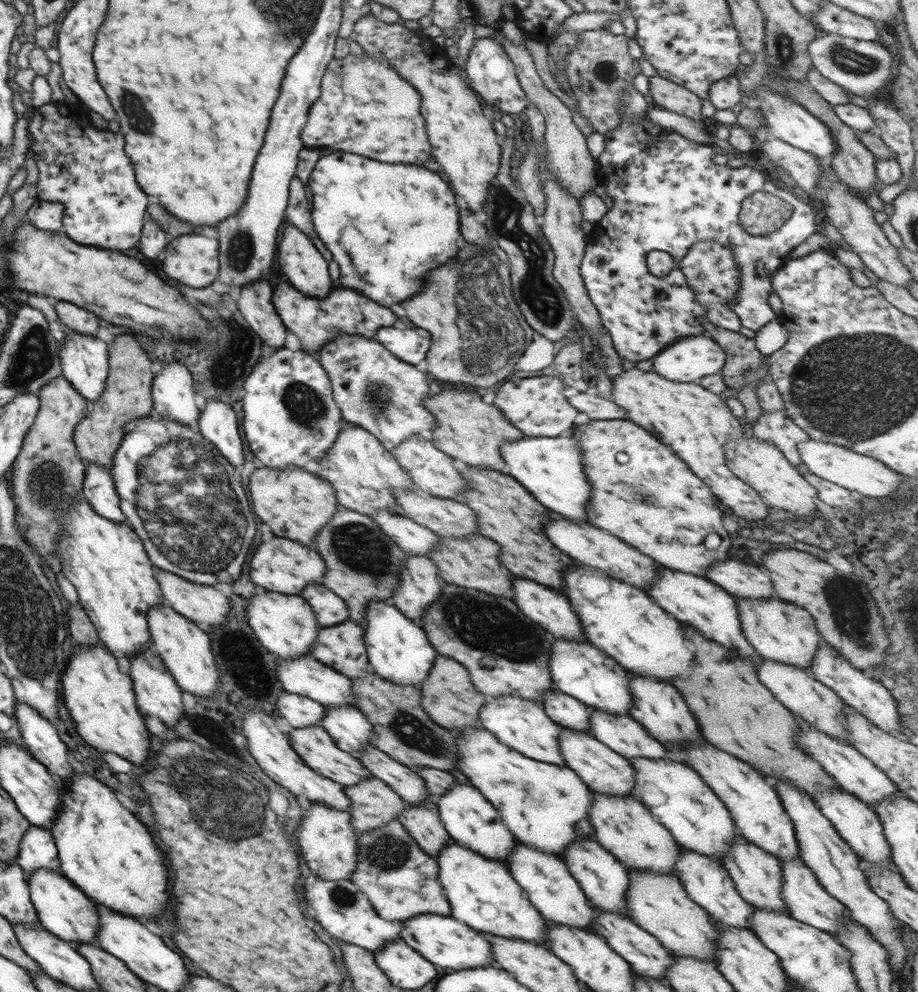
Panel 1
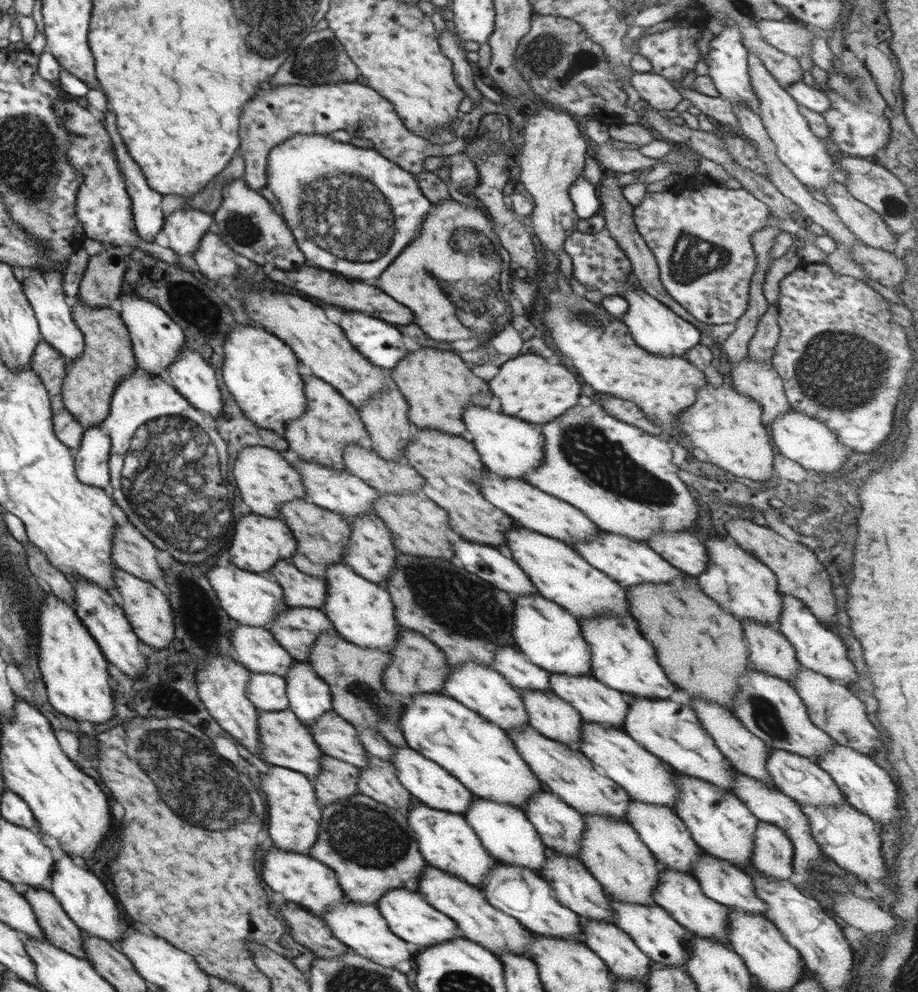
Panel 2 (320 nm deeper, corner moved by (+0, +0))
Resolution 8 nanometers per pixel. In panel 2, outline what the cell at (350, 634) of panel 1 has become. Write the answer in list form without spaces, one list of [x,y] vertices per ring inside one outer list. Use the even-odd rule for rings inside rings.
[[[290,606],[284,607],[283,611],[275,616],[269,631],[292,658],[295,658],[296,661],[306,662],[309,662],[311,648],[320,635],[336,633],[332,622],[322,610]]]

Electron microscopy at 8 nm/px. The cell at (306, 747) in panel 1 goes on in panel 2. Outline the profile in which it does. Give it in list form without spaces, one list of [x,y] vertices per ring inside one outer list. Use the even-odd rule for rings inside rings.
[[[289,708],[278,712],[258,710],[257,713],[259,744],[261,744],[259,758],[268,765],[289,768],[308,777],[315,777],[320,772],[323,752],[312,738],[308,725],[304,725]]]

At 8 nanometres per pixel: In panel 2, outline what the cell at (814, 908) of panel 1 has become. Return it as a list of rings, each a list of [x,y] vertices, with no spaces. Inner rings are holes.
[[[759,820],[753,841],[751,864],[757,871],[764,873],[765,879],[796,879],[793,872],[793,842],[784,830]]]

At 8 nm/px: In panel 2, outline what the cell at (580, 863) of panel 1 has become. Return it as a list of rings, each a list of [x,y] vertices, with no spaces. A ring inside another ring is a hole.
[[[548,789],[536,793],[525,804],[524,811],[548,849],[579,860],[580,841],[585,829],[582,814]]]

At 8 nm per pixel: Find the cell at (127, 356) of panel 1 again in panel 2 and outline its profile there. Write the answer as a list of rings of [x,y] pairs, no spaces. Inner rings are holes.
[[[78,295],[71,311],[76,326],[82,331],[84,348],[79,359],[67,362],[62,399],[64,407],[86,430],[108,418],[112,393],[126,375],[135,371],[137,360],[128,329],[117,311],[111,307],[89,307]]]

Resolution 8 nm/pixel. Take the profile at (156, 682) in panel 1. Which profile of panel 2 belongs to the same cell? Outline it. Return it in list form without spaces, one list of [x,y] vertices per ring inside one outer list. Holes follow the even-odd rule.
[[[68,576],[68,579],[76,592],[74,609],[88,632],[98,643],[108,662],[116,665],[131,680],[132,678],[142,680],[142,672],[147,670],[147,660],[138,649],[139,638],[132,630],[123,608],[114,603],[114,599],[107,590],[100,588],[97,584],[90,583],[84,577],[70,578]]]

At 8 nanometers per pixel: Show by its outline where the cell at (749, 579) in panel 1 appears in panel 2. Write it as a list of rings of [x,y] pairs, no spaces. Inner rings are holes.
[[[659,532],[647,546],[672,566],[697,577],[707,567],[706,545],[688,532]]]

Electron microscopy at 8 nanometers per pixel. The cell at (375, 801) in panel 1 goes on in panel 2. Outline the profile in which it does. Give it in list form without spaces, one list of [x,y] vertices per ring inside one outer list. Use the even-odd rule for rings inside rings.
[[[323,754],[320,772],[310,779],[321,805],[334,804],[360,794],[357,785],[359,768],[327,754]]]

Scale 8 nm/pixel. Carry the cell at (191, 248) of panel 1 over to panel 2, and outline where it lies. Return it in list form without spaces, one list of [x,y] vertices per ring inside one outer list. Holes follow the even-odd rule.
[[[182,203],[165,215],[162,234],[168,238],[168,248],[178,256],[190,255],[199,247],[204,233],[213,222],[213,215]]]

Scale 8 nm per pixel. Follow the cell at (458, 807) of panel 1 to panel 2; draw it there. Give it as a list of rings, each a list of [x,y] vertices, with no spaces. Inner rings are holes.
[[[408,745],[394,747],[390,763],[395,768],[400,784],[403,784],[404,788],[411,792],[411,795],[416,800],[427,804],[430,808],[463,816],[473,801],[475,796],[473,792],[468,790],[455,776],[452,776],[439,764],[436,764],[433,760],[428,760],[428,758],[422,756],[417,750],[410,748]]]

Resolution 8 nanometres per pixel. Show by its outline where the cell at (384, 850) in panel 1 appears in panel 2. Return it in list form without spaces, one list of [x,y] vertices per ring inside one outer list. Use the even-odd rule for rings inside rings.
[[[365,794],[349,796],[337,803],[321,805],[321,821],[316,842],[309,848],[308,854],[328,866],[336,873],[340,889],[346,898],[358,904],[378,906],[380,898],[386,892],[404,888],[408,892],[420,893],[421,872],[427,863],[417,845],[417,836],[407,821],[407,814],[379,803]]]

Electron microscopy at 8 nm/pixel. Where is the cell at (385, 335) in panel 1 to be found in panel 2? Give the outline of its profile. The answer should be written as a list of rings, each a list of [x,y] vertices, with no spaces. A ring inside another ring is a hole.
[[[345,312],[339,325],[349,343],[374,366],[391,370],[408,354],[402,334],[387,321],[361,312]]]

